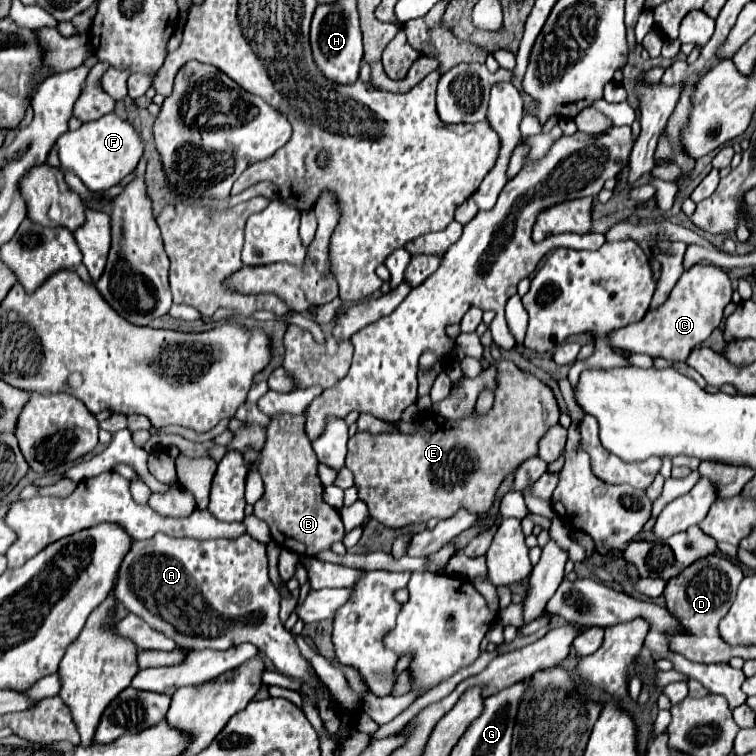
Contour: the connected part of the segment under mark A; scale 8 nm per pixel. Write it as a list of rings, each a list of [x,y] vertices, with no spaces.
[[[248,532],[242,538],[220,538],[220,540],[196,540],[196,538],[174,538],[166,534],[156,534],[148,540],[132,542],[130,552],[124,556],[118,582],[114,586],[116,598],[134,612],[144,618],[152,628],[170,636],[178,646],[188,650],[226,650],[230,646],[238,646],[242,642],[252,642],[260,648],[262,654],[272,656],[276,670],[284,676],[310,680],[308,664],[300,656],[300,650],[284,624],[278,618],[280,612],[280,592],[272,584],[268,576],[268,554],[266,544],[252,538]]]

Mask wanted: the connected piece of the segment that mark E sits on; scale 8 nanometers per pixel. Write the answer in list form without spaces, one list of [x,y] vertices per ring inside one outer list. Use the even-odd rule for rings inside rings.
[[[504,360],[504,362],[498,362],[498,388],[496,388],[496,394],[494,394],[494,406],[488,414],[484,416],[476,416],[472,414],[470,418],[464,418],[464,420],[458,420],[458,422],[442,422],[436,432],[430,432],[430,420],[424,422],[424,428],[416,434],[396,434],[396,432],[388,432],[388,434],[368,434],[368,432],[358,432],[354,434],[350,440],[348,440],[348,452],[346,456],[346,468],[350,468],[354,472],[354,482],[358,484],[358,496],[360,500],[364,500],[368,504],[368,510],[370,510],[370,516],[380,520],[382,524],[390,526],[390,528],[402,528],[406,524],[414,524],[414,522],[428,522],[430,518],[448,518],[452,516],[458,508],[466,508],[470,512],[476,512],[476,514],[482,514],[486,512],[492,502],[494,502],[494,494],[498,492],[498,486],[502,484],[502,478],[506,478],[506,474],[514,472],[526,458],[538,454],[538,440],[540,436],[558,422],[558,416],[560,416],[560,408],[558,408],[558,402],[556,402],[556,396],[552,392],[550,386],[542,384],[536,376],[528,374],[528,372],[522,372],[514,362],[510,360]]]

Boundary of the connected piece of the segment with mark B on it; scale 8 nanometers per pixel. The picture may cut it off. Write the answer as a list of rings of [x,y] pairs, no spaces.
[[[304,414],[272,416],[266,428],[266,444],[258,472],[264,480],[264,494],[254,504],[254,514],[270,526],[272,538],[292,552],[316,556],[330,550],[334,542],[342,542],[346,532],[340,512],[322,500],[324,486],[318,478],[318,460],[304,432]]]

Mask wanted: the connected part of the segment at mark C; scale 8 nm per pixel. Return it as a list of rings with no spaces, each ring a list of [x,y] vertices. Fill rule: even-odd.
[[[696,264],[680,276],[668,300],[660,308],[650,310],[640,322],[612,330],[606,334],[606,342],[612,348],[626,348],[636,354],[660,356],[666,360],[686,360],[690,350],[704,342],[712,330],[720,326],[722,312],[732,300],[733,291],[730,278],[722,268],[712,264]]]

